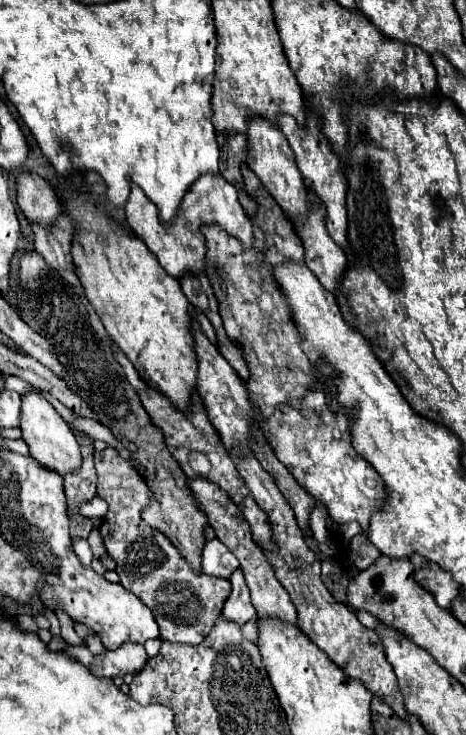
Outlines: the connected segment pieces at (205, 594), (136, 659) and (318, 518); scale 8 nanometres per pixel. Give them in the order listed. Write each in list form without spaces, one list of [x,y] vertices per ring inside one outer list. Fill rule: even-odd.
[[[107,446],[105,450],[95,452],[95,470],[99,476],[97,492],[109,502],[109,512],[99,530],[109,556],[117,562],[115,570],[121,578],[121,586],[131,590],[151,608],[161,628],[161,640],[179,644],[203,642],[231,594],[231,582],[207,574],[195,574],[167,536],[145,524],[141,510],[151,502],[149,486],[145,486],[141,474],[131,468],[115,448]]]
[[[125,644],[117,650],[105,650],[93,658],[89,670],[99,678],[115,678],[125,674],[137,674],[145,668],[149,656],[143,644]]]
[[[317,502],[317,508],[311,512],[311,530],[313,530],[315,540],[317,540],[319,544],[329,544],[325,520],[327,520],[327,510],[323,508],[323,504]]]

